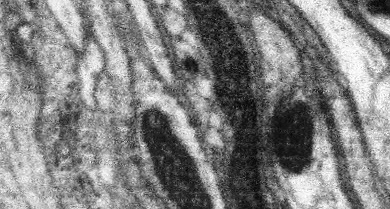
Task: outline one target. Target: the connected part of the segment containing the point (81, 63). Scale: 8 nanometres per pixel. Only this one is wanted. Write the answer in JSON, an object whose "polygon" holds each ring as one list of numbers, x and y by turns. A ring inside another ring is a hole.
{"polygon":[[85,32,83,50,76,61,77,93,83,107,88,111,97,112,94,103,94,90,97,86,97,78,103,70,103,54,97,42,91,38,89,32]]}

